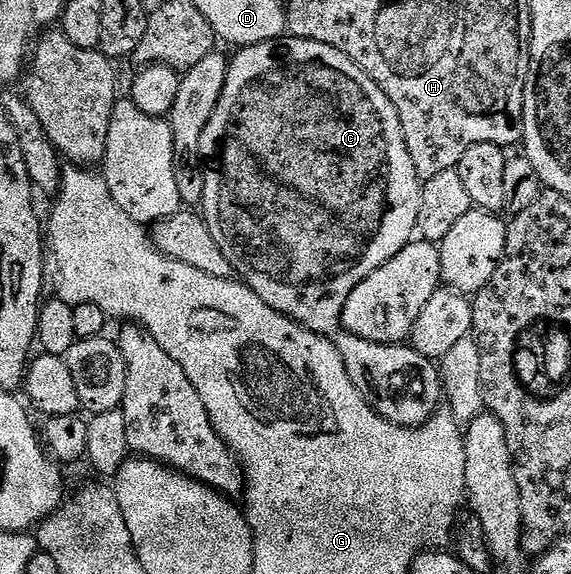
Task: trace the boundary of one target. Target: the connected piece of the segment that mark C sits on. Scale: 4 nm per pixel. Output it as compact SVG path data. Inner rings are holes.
M283 36L272 42L241 47L235 54L238 55L229 59L228 80L224 84L220 104L216 104L216 112L212 112L212 120L208 120L204 136L200 136L198 149L204 163L204 196L200 203L200 213L206 219L208 232L212 232L212 240L220 244L220 252L228 256L228 264L232 264L235 275L250 289L250 293L260 296L268 308L333 341L344 360L348 380L356 384L360 396L364 396L366 403L376 413L397 426L423 426L429 418L439 413L441 406L438 405L443 405L444 402L442 376L435 359L420 356L420 352L406 344L364 340L351 334L342 325L344 304L348 304L348 296L352 296L356 284L360 284L372 271L400 253L415 237L418 228L423 179L418 177L412 156L408 156L408 144L404 140L400 116L392 100L388 100L382 89L352 59L344 56L344 52L316 40Z

